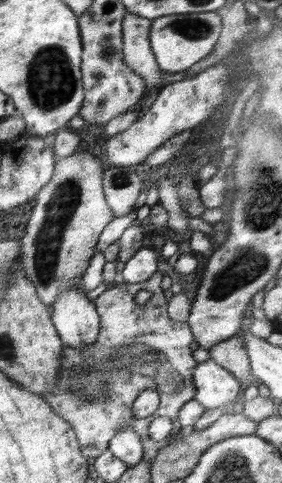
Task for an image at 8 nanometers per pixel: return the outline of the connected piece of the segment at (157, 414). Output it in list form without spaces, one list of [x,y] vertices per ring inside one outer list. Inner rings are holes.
[[[158,270],[142,283],[122,283],[108,286],[96,297],[101,316],[101,333],[92,346],[64,346],[62,366],[54,387],[48,390],[47,402],[61,419],[70,423],[82,446],[82,455],[97,458],[109,447],[109,442],[122,427],[132,427],[138,433],[144,458],[152,463],[158,451],[170,439],[180,436],[178,417],[181,407],[194,399],[196,383],[192,383],[192,371],[196,361],[192,357],[190,343],[194,341],[192,328],[187,322],[170,319],[166,313],[166,297],[160,287],[162,273]],[[138,291],[150,291],[152,296],[143,305],[134,301]],[[146,389],[159,393],[159,406],[150,419],[133,419],[132,403]],[[168,417],[172,421],[170,438],[154,441],[148,437],[148,426],[157,418]]]

